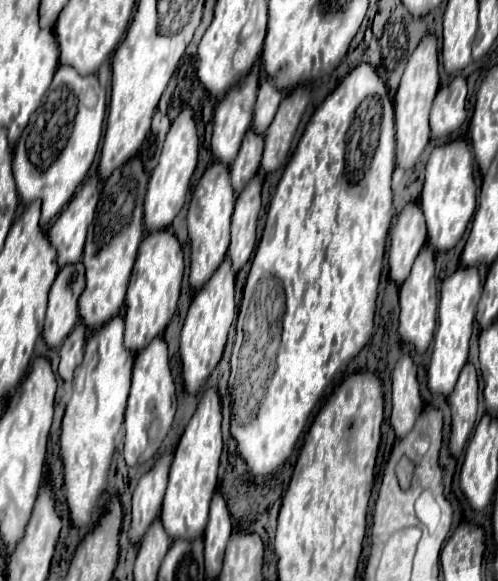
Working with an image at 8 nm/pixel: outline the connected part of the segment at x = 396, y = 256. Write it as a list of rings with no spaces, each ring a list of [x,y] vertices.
[[[407,202],[395,216],[389,230],[389,276],[401,284],[409,276],[409,268],[427,240],[425,218],[415,202]]]

